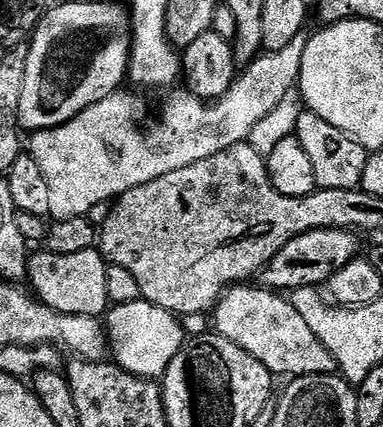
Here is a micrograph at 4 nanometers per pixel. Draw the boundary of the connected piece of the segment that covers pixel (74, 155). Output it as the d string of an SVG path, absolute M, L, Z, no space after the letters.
M306 34L298 35L297 37L293 37L293 41L289 45L285 45L285 49L277 49L276 51L264 51L263 54L257 56L255 60L253 60L252 63L246 64L242 68L241 74L236 78L235 83L232 85L232 87L229 89L229 93L225 93L222 97L219 99L216 99L214 101L208 101L206 99L198 99L195 95L191 94L190 91L186 89L179 89L176 90L174 93L176 95L171 95L167 99L167 104L163 107L163 112L159 115L159 120L155 123L155 135L147 136L145 132L143 132L143 122L147 119L147 107L145 104L142 103L141 100L138 99L137 96L134 95L136 92L134 90L127 91L128 89L120 89L117 91L114 91L109 97L105 97L105 101L97 101L97 105L89 105L89 109L85 109L81 113L77 113L77 117L73 117L69 121L65 121L61 125L57 125L56 127L50 127L49 129L45 129L44 131L36 131L34 134L30 136L29 139L29 154L31 154L35 160L37 161L37 165L41 165L41 171L45 173L45 179L49 181L49 193L51 195L51 204L49 204L49 209L51 210L50 218L52 220L58 221L61 219L72 219L73 217L87 217L90 216L91 210L93 209L93 205L101 205L102 203L111 203L112 201L119 198L119 196L124 195L126 191L129 189L133 189L137 185L149 185L149 181L153 181L157 177L165 177L165 173L173 173L173 169L185 169L185 165L197 165L197 161L205 161L205 157L213 157L213 153L221 153L221 149L229 149L233 145L237 145L238 143L245 143L250 140L251 134L253 133L253 129L257 125L257 121L262 121L263 118L269 117L269 113L273 113L273 109L277 109L277 105L281 105L281 101L285 99L285 97L289 94L292 94L296 90L297 84L299 82L299 74L301 73L301 57L305 53L305 45L307 44L308 36Z

